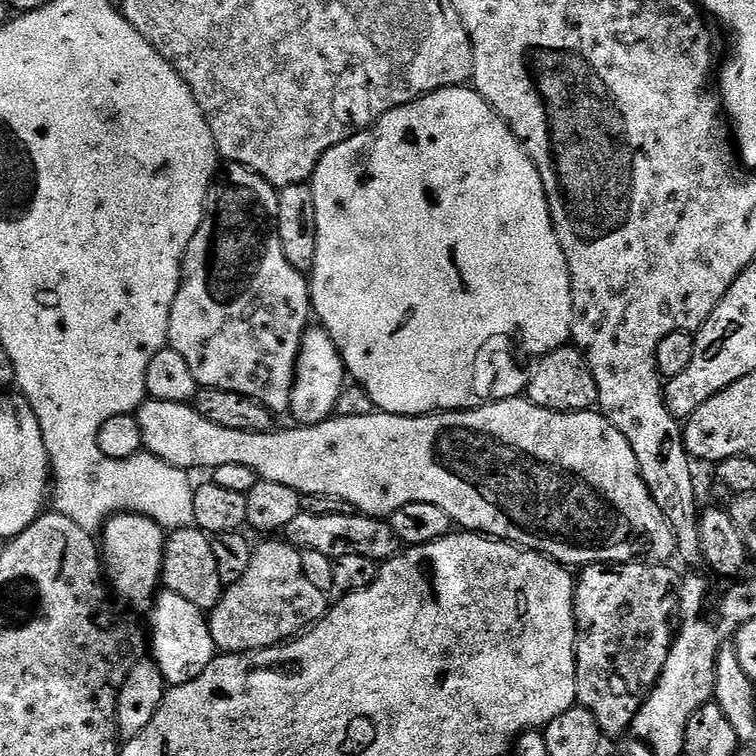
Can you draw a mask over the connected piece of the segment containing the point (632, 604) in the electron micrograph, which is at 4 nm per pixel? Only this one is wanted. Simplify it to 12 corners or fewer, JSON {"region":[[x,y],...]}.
{"region":[[585,564],[576,702],[627,737],[666,666],[681,573]]}

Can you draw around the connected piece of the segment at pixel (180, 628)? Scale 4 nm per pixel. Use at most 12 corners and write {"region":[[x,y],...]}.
{"region":[[167,590],[151,612],[150,656],[165,685],[218,655],[209,617]]}

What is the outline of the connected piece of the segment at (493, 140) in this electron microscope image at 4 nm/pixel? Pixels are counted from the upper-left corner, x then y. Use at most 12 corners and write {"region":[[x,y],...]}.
{"region":[[475,87],[312,179],[312,312],[395,416],[572,338],[546,190]]}

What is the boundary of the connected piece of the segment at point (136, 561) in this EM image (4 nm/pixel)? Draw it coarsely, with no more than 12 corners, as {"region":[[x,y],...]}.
{"region":[[133,512],[102,529],[111,591],[147,609],[162,581],[166,529]]}

